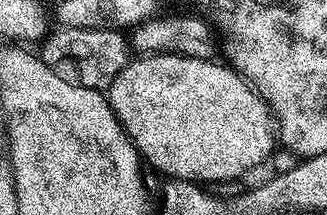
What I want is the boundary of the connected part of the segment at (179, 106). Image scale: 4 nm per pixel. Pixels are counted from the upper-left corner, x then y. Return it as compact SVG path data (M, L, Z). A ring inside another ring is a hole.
M145 55L133 58L124 66L122 73L118 73L118 77L114 77L114 81L108 86L106 92L108 104L112 106L112 112L116 114L116 120L124 126L124 131L135 145L136 152L140 154L141 160L147 166L149 163L154 170L161 171L159 173L161 176L170 179L190 179L199 181L204 185L224 183L227 179L236 179L239 175L254 170L259 163L264 163L271 157L272 150L275 149L276 145L278 147L278 127L274 122L273 114L270 112L270 104L257 94L255 87L239 71L228 65L223 67L222 64L216 62L212 59L195 59L185 55Z

